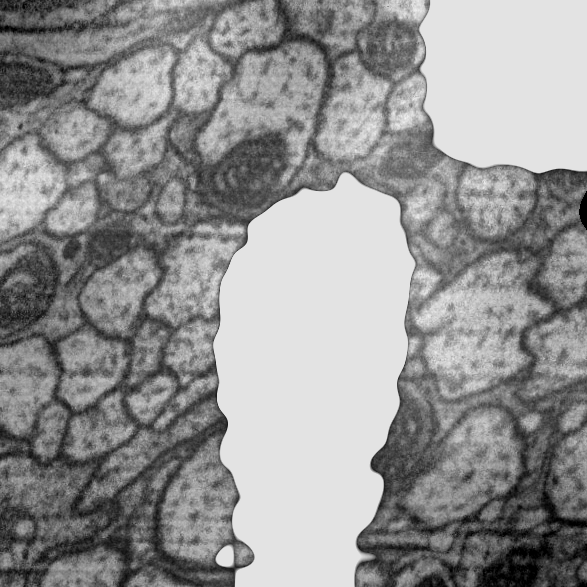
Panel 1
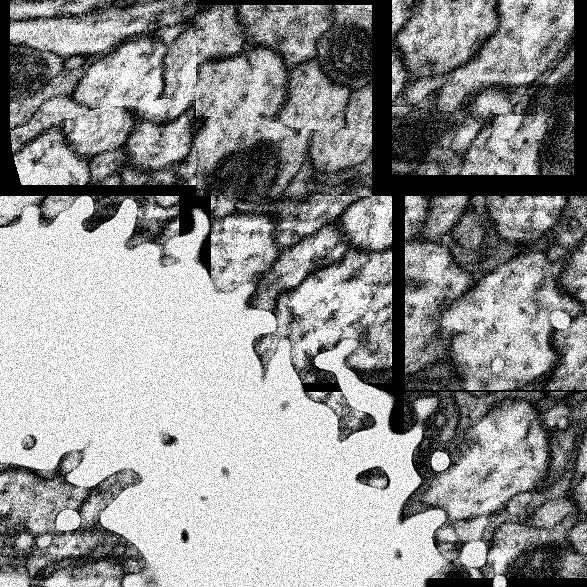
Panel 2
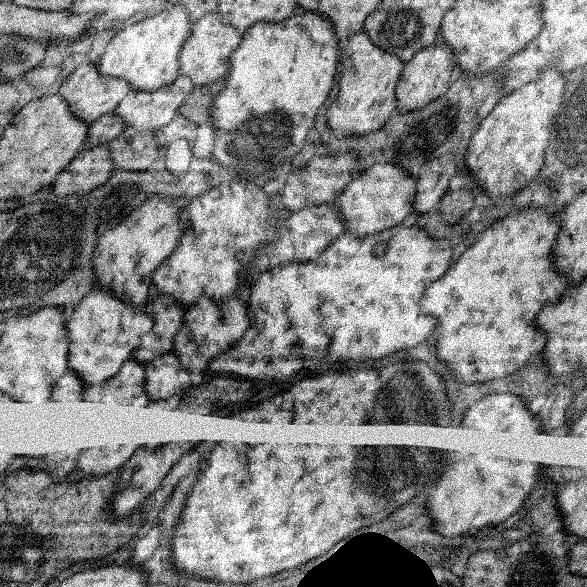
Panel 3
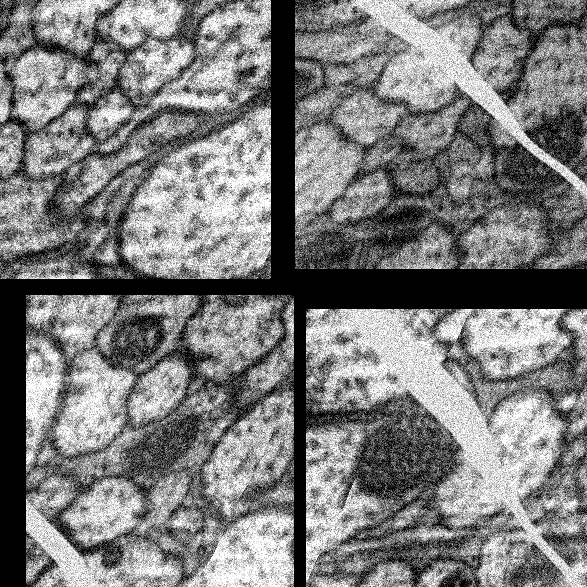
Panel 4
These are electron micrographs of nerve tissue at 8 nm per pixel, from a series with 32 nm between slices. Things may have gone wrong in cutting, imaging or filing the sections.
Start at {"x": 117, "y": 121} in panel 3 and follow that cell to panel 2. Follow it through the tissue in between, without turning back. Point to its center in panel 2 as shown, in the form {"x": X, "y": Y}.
{"x": 110, "y": 163}

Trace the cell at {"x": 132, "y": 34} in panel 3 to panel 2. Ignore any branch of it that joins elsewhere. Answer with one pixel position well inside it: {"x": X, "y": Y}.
{"x": 125, "y": 86}

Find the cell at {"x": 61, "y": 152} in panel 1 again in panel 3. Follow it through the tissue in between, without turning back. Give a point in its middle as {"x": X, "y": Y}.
{"x": 88, "y": 95}

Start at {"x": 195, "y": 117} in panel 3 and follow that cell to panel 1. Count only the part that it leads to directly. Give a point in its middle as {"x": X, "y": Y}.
{"x": 185, "y": 128}

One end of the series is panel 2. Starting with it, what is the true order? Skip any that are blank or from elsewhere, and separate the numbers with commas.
2, 1, 4, 3

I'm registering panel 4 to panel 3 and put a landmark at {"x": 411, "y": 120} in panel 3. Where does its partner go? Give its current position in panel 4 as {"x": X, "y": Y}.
{"x": 148, "y": 430}

